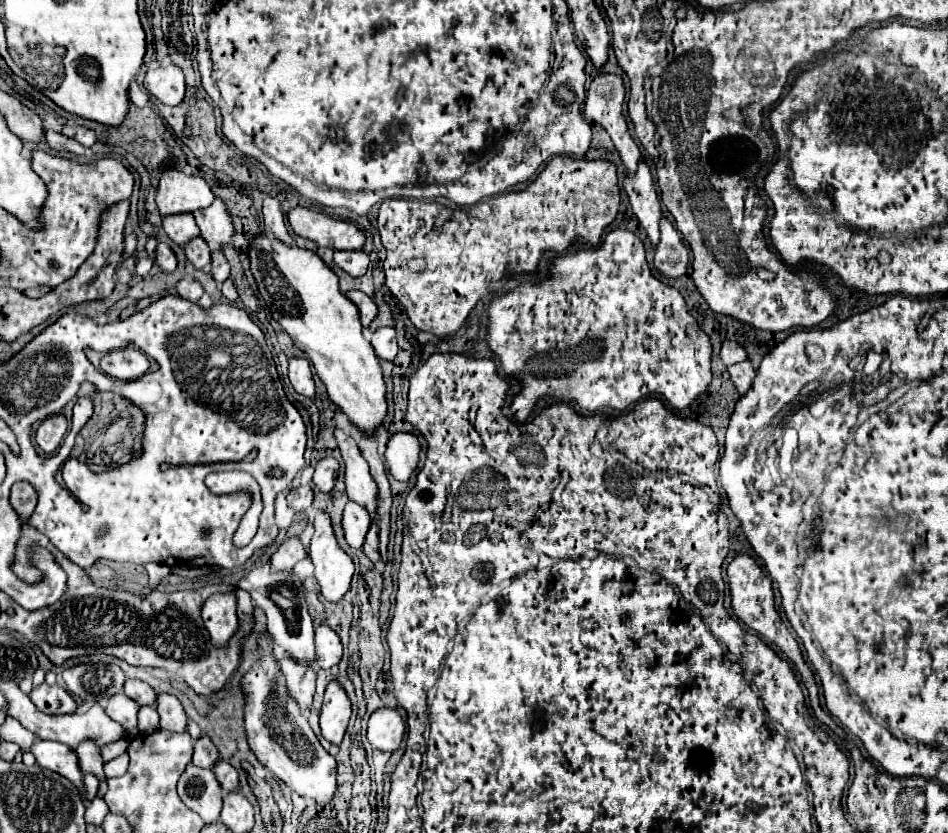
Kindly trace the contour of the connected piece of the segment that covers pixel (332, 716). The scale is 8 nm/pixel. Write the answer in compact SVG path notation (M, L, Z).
M332 679L326 687L324 693L324 705L322 705L322 713L320 713L320 729L322 735L338 745L346 733L348 727L348 719L350 719L350 699L346 695L346 691L342 689L342 685L338 683L338 679Z

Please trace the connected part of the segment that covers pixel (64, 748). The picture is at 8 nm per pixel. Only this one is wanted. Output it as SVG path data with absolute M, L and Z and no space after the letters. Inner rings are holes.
M36 741L30 747L30 753L36 757L36 763L40 767L60 773L62 777L70 779L80 791L84 791L82 773L78 769L78 757L68 745L56 743L56 741Z

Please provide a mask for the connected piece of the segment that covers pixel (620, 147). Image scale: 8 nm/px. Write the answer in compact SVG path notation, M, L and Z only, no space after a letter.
M598 73L592 83L590 83L590 89L588 89L588 97L586 97L586 103L584 103L584 117L602 125L608 135L612 137L612 143L616 147L616 151L620 153L622 157L622 163L624 167L628 169L628 173L634 173L636 171L636 165L638 165L638 159L640 159L640 149L638 145L634 143L634 139L630 137L628 133L628 123L622 115L622 103L624 103L624 97L626 97L626 87L624 87L624 81L620 75L616 73Z

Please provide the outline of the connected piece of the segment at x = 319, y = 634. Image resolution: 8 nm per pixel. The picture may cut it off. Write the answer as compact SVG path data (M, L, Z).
M320 625L316 629L316 657L318 657L318 665L322 669L332 669L334 665L340 663L342 659L342 643L340 637L334 629L330 629L328 625Z

